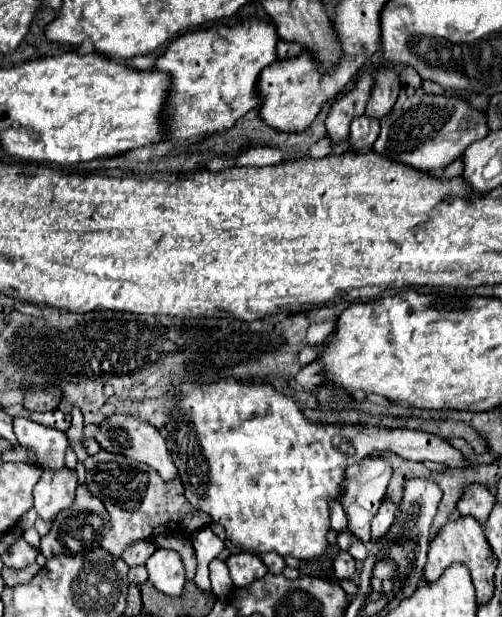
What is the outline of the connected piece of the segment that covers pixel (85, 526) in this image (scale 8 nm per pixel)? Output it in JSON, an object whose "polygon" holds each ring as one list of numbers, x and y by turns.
{"polygon":[[85,484,77,486,77,496,75,496,75,504,69,510,63,510,61,514,57,514,51,532,41,538,41,554,49,560,53,556,81,556,87,550,95,550,99,546,99,534,107,534,109,532,109,514,103,506,103,502,93,496]]}

